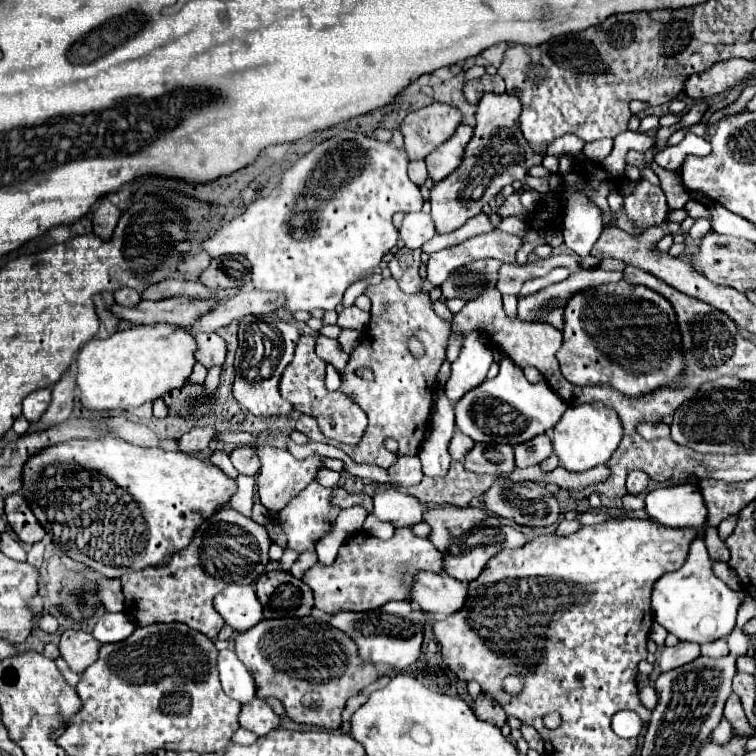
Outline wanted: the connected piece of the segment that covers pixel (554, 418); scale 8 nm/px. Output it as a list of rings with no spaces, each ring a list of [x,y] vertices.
[[[503,358],[497,378],[485,380],[455,404],[455,426],[475,442],[505,442],[513,446],[553,428],[565,410],[567,404],[545,380],[531,384],[517,364]]]

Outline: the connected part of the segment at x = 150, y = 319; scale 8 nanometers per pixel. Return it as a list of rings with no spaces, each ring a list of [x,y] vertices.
[[[167,298],[159,302],[141,300],[135,308],[121,308],[113,306],[113,312],[121,320],[129,320],[133,324],[175,324],[175,326],[189,326],[197,316],[211,310],[217,302],[215,300],[191,300],[191,298]]]

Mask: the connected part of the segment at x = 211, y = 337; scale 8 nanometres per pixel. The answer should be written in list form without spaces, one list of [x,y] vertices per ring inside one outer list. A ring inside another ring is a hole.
[[[195,334],[195,342],[197,342],[197,350],[195,350],[195,358],[197,362],[201,362],[205,368],[213,366],[213,364],[223,364],[225,362],[225,354],[227,354],[227,344],[219,334]]]

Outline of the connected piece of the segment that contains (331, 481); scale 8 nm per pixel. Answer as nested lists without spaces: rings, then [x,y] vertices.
[[[323,468],[321,472],[317,472],[317,478],[315,478],[315,480],[317,480],[321,486],[337,488],[337,486],[339,486],[339,478],[341,478],[341,474],[339,474],[339,472],[329,470],[329,468]]]

